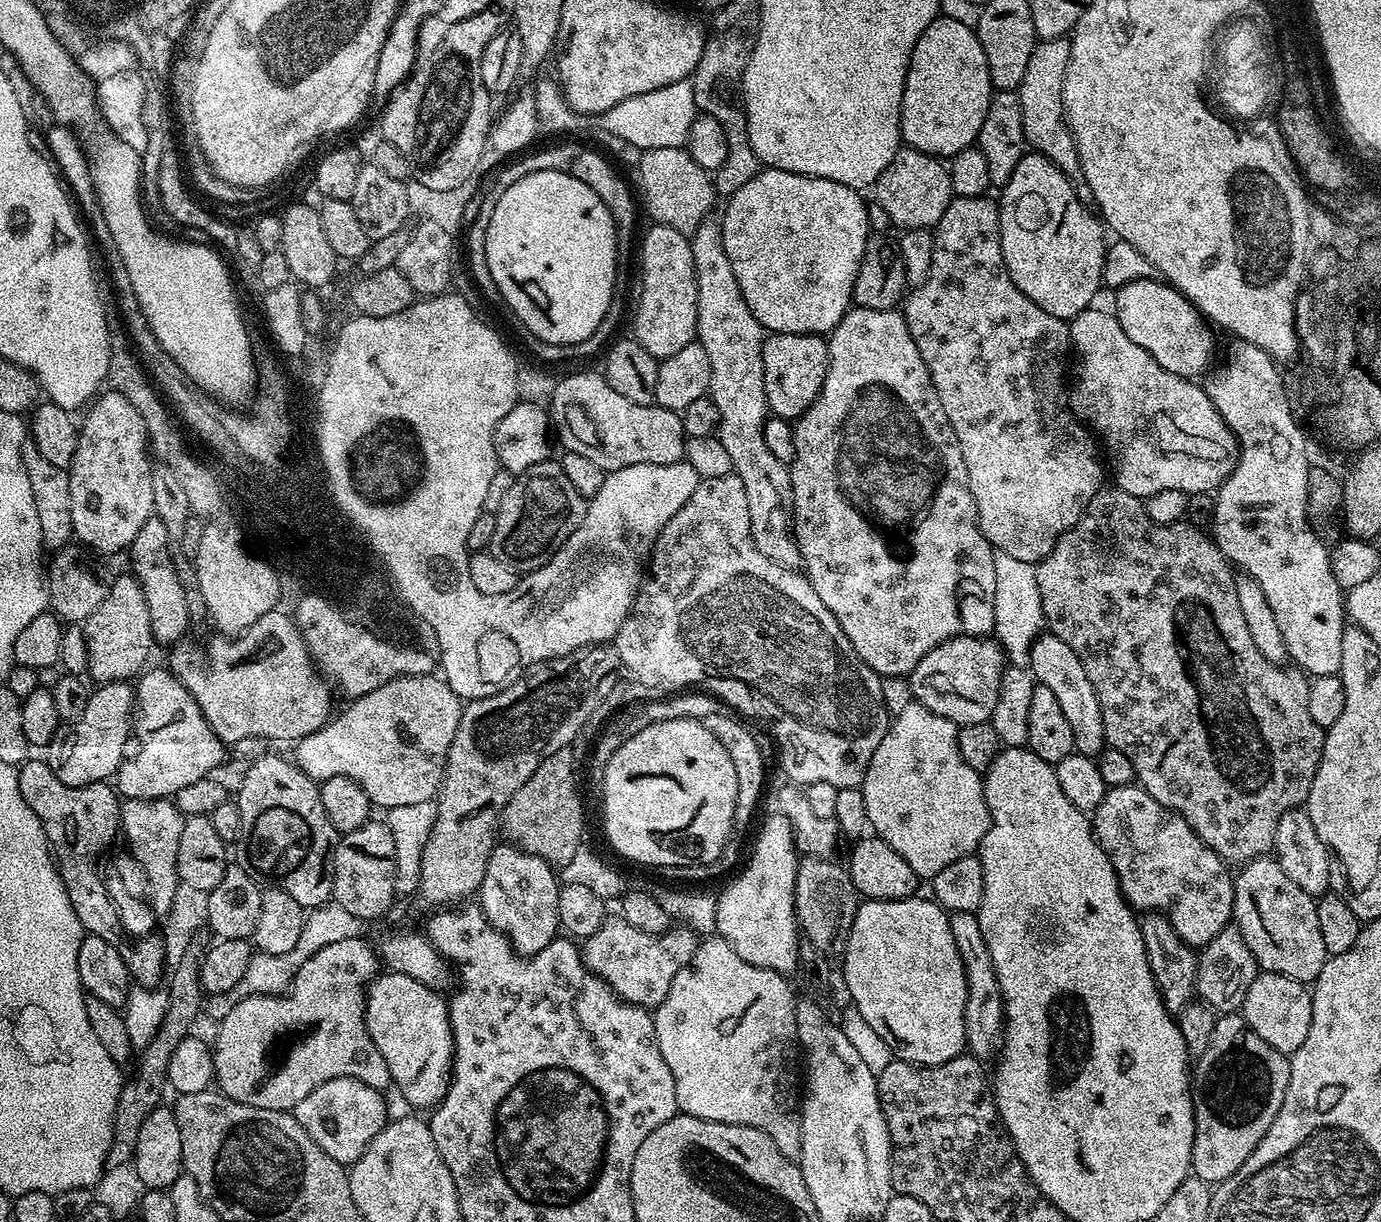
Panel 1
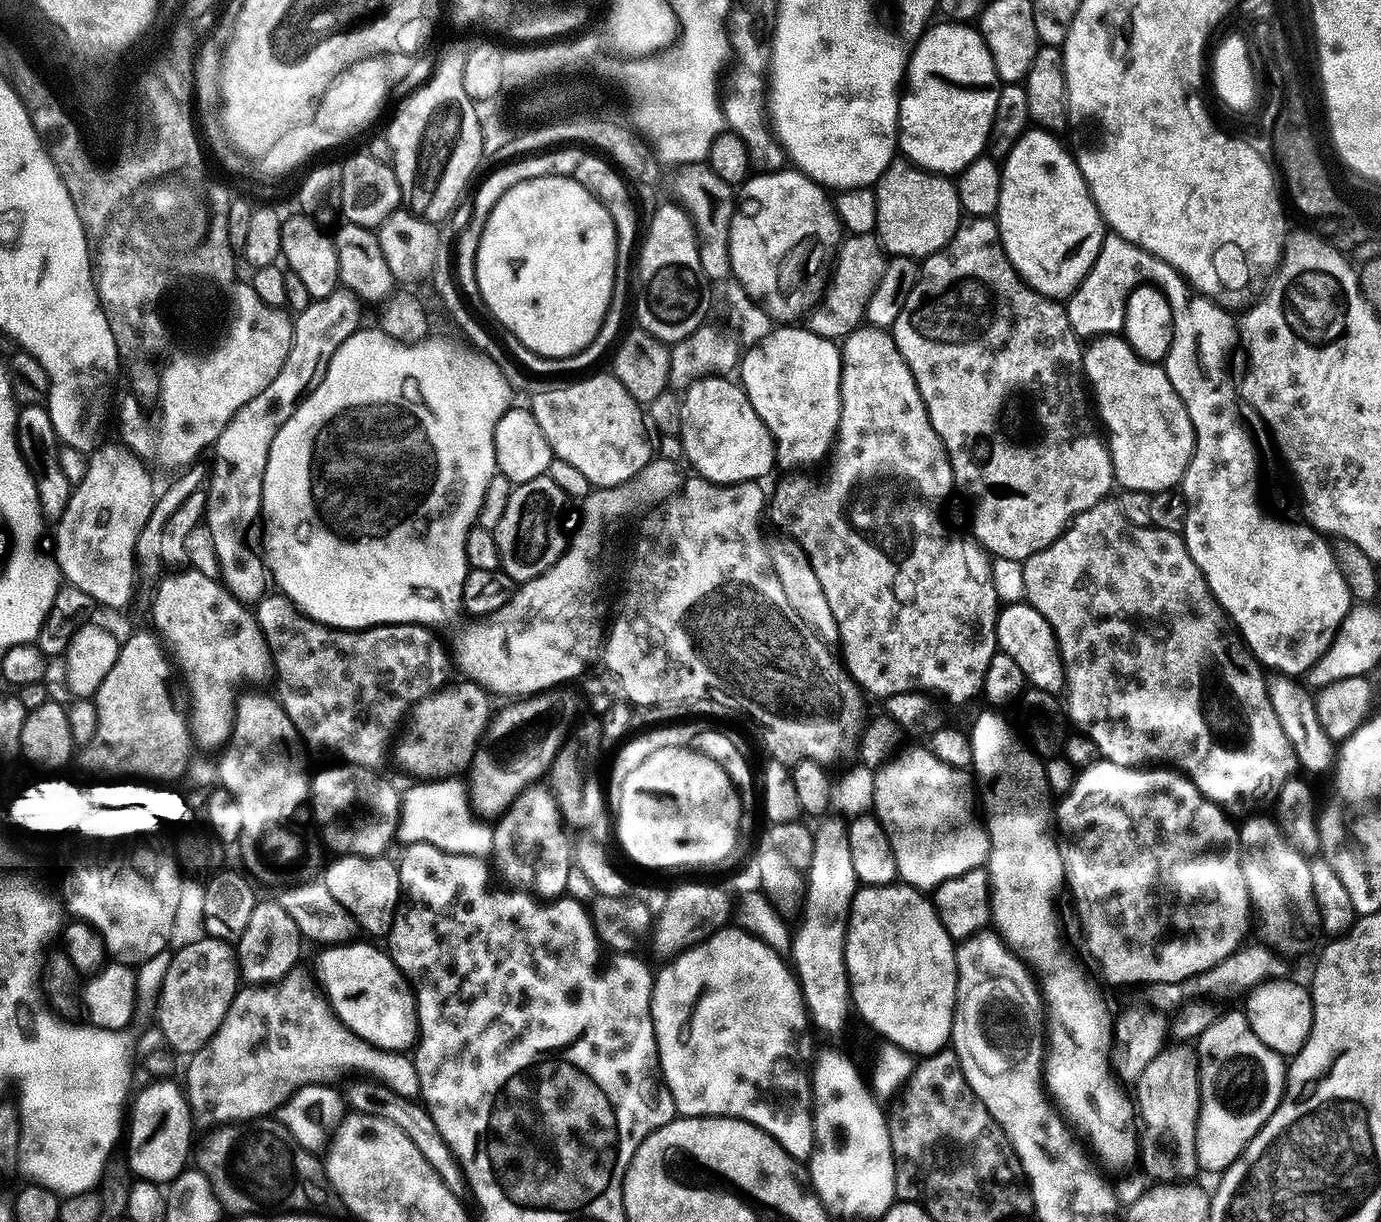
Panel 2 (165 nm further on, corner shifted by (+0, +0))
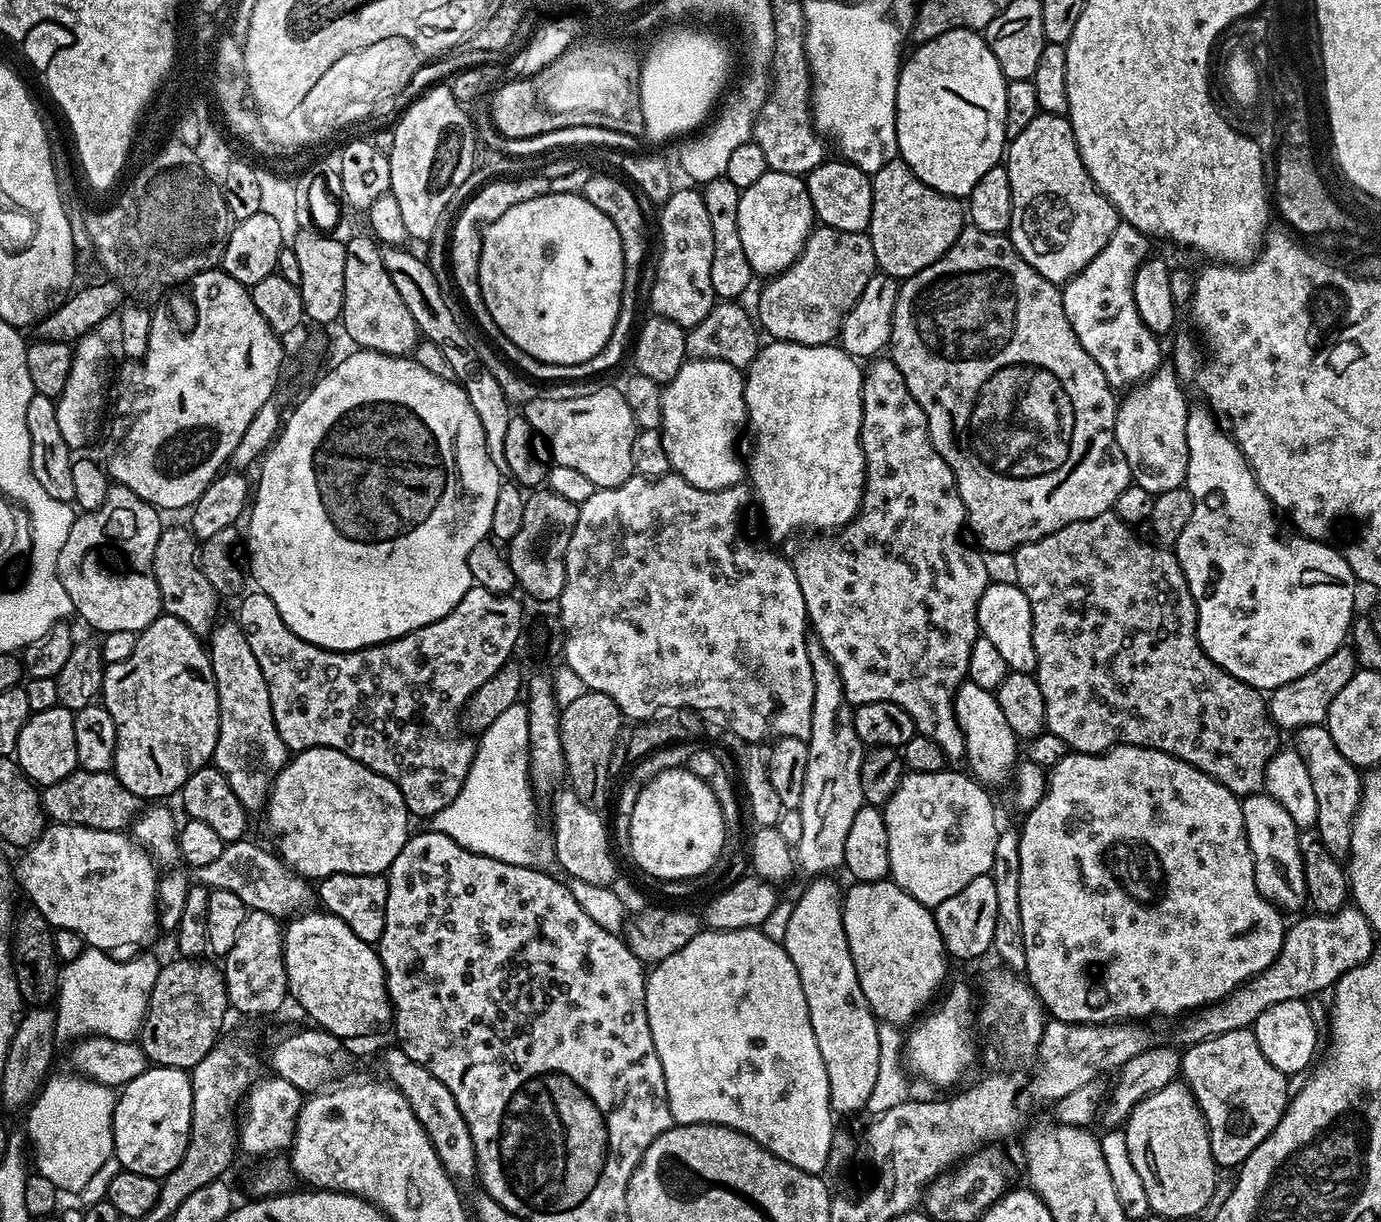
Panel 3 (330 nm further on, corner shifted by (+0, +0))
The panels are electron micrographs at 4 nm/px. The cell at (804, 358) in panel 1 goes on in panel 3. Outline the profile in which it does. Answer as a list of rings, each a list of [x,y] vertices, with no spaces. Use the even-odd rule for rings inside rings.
[[[785,340],[768,342],[761,347],[752,359],[752,365],[746,370],[744,376],[744,406],[746,420],[752,423],[752,432],[756,435],[756,449],[752,452],[752,461],[747,461],[746,476],[750,481],[750,492],[760,503],[760,512],[764,515],[764,524],[772,536],[784,536],[795,528],[828,528],[824,530],[836,530],[845,524],[849,524],[852,517],[857,515],[859,504],[863,495],[864,485],[864,451],[860,448],[860,419],[862,418],[862,404],[860,389],[862,387],[862,368],[857,361],[844,351],[843,347],[831,344],[791,344]]]

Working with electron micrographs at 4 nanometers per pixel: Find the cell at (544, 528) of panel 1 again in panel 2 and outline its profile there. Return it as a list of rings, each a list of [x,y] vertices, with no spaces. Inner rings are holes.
[[[546,474],[530,478],[530,482],[517,484],[511,491],[500,517],[497,518],[496,524],[494,523],[494,531],[500,555],[500,571],[505,572],[517,585],[523,586],[538,578],[538,574],[550,570],[550,566],[554,566],[554,562],[558,562],[558,558],[566,551],[568,541],[576,531],[578,508],[572,497],[566,494],[566,490],[562,490],[562,486],[558,486],[558,482],[551,480]]]

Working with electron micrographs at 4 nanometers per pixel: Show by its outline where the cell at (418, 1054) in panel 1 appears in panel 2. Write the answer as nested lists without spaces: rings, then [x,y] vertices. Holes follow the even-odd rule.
[[[360,943],[325,947],[316,960],[315,975],[336,1017],[351,1032],[385,1052],[403,1053],[418,1039],[414,989],[383,947]]]

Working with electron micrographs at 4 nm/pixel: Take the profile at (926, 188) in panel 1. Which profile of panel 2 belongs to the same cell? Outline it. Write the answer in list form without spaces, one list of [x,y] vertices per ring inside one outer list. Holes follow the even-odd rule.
[[[907,158],[893,159],[892,164],[875,181],[874,191],[878,202],[875,237],[885,253],[892,256],[923,258],[942,250],[954,238],[962,223],[962,209],[958,202],[955,183],[947,175],[927,172]]]

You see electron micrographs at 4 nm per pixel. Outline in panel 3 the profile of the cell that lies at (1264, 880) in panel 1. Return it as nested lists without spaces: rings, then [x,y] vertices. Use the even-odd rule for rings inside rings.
[[[1267,794],[1243,797],[1240,805],[1248,845],[1254,862],[1254,878],[1262,895],[1281,910],[1305,907],[1308,891],[1302,870],[1300,841],[1296,823]]]

